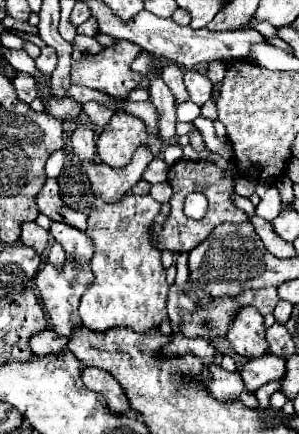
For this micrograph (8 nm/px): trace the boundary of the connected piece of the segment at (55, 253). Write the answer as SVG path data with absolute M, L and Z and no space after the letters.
M54 243L52 249L50 249L50 253L48 253L48 263L54 265L54 267L60 267L64 261L66 261L66 253L64 253L64 249L62 249L58 243Z

